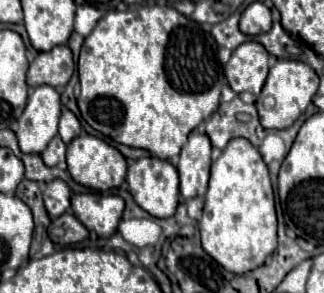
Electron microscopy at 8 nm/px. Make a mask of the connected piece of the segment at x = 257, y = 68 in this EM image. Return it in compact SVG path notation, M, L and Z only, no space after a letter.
M248 40L240 44L224 68L230 88L236 94L252 92L258 96L268 76L268 58L270 54L260 42Z

